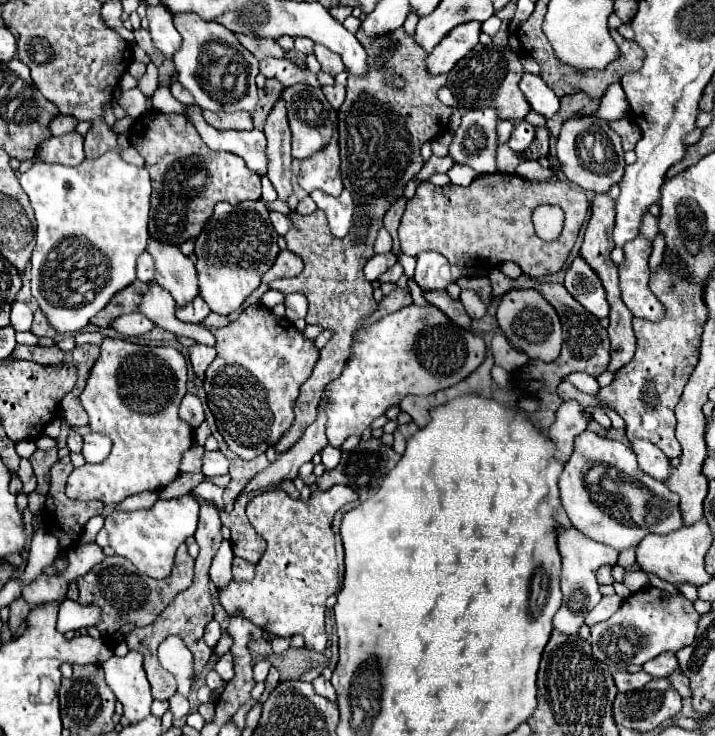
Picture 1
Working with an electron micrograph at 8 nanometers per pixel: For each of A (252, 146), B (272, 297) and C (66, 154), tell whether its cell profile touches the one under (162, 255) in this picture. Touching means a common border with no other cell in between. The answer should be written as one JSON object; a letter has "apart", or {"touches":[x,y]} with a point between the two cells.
{"A":"apart","B":"apart","C":"apart"}

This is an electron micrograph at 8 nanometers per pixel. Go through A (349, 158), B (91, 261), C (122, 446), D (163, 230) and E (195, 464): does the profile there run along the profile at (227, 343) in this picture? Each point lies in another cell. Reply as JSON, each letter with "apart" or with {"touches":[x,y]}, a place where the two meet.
{"A":{"touches":[296,400]},"B":"apart","C":"apart","D":"apart","E":"apart"}

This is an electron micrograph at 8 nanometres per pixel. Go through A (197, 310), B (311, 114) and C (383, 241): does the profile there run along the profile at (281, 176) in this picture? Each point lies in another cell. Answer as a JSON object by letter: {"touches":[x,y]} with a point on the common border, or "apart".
{"A":"apart","B":{"touches":[288,125]},"C":"apart"}

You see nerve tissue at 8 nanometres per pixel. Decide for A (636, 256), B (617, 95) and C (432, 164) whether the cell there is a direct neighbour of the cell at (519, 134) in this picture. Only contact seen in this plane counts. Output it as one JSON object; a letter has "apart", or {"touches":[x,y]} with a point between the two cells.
{"A":"apart","B":"apart","C":"apart"}

